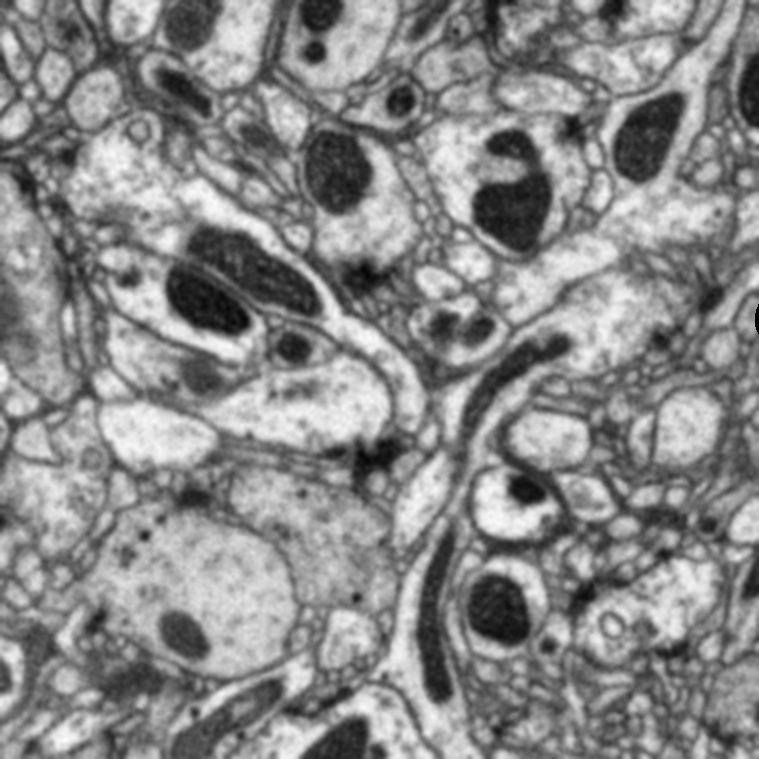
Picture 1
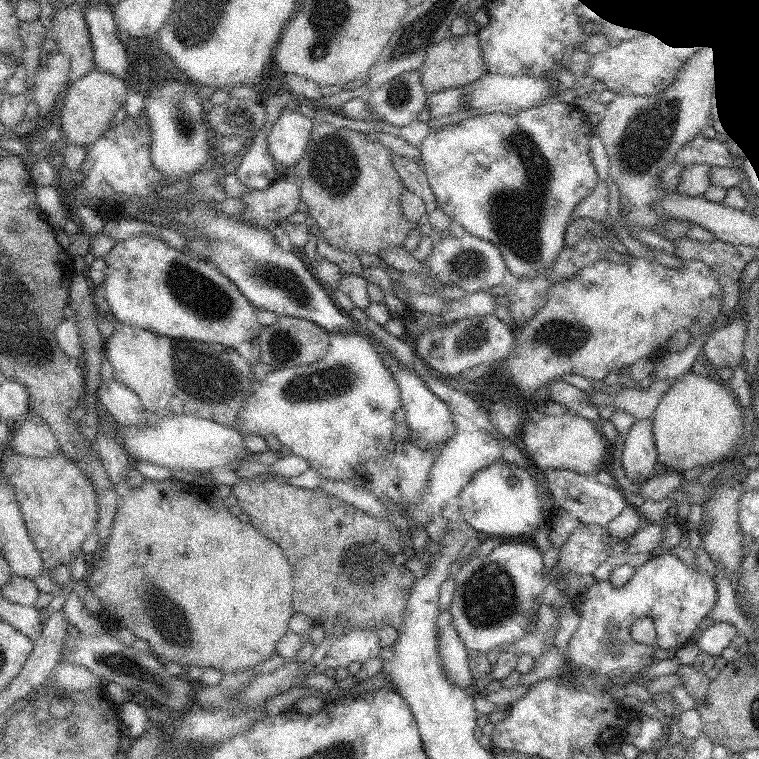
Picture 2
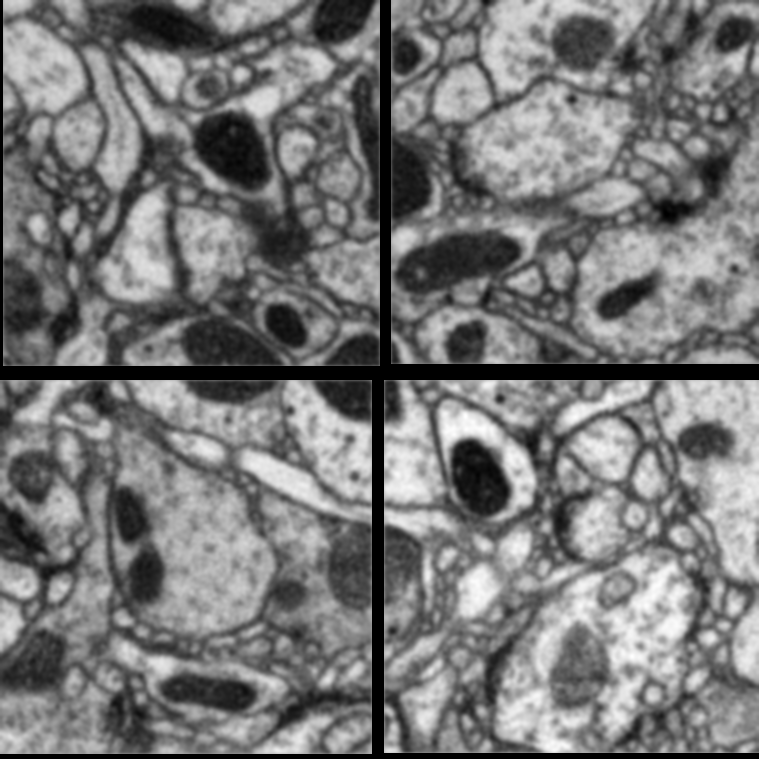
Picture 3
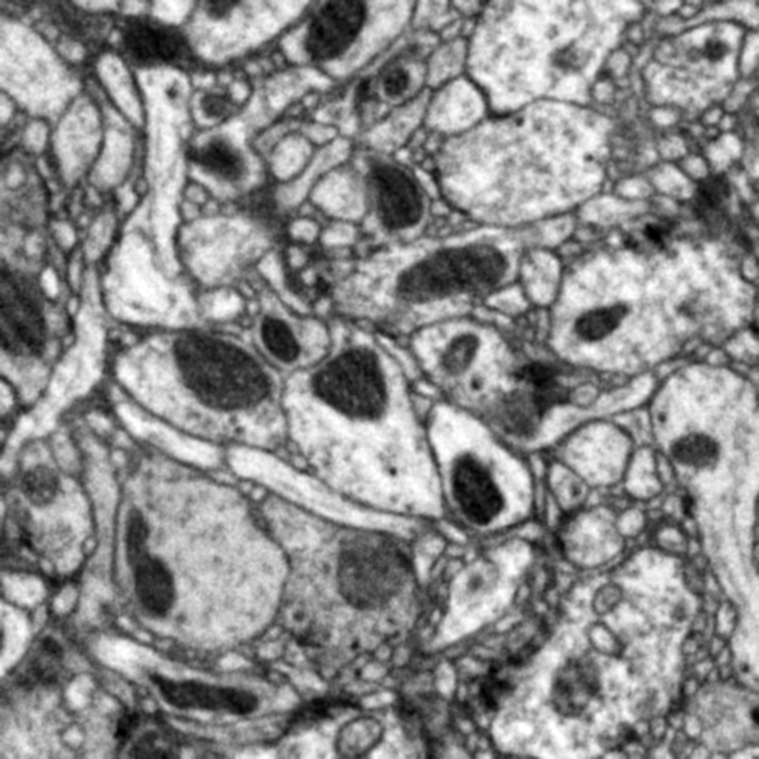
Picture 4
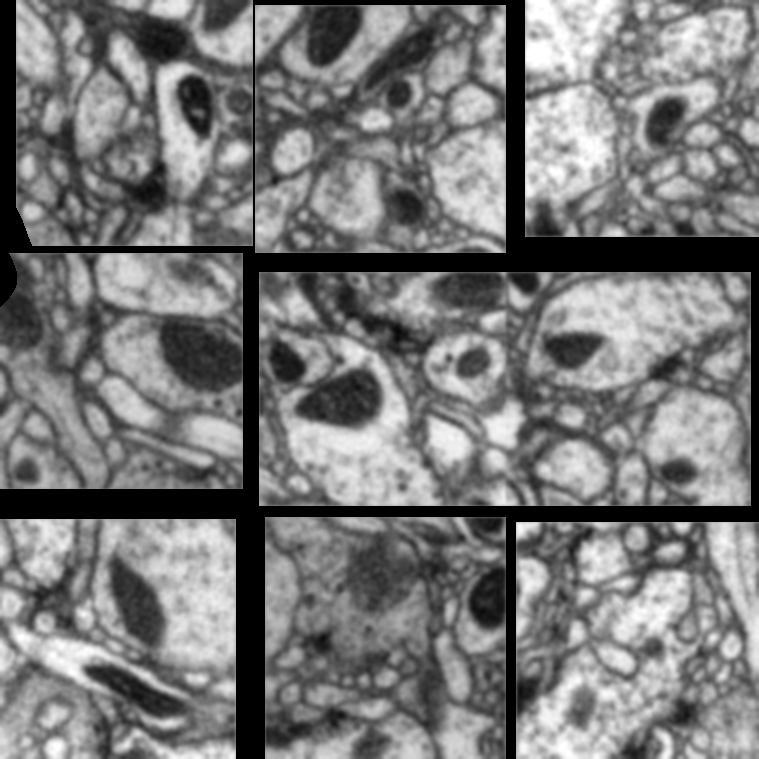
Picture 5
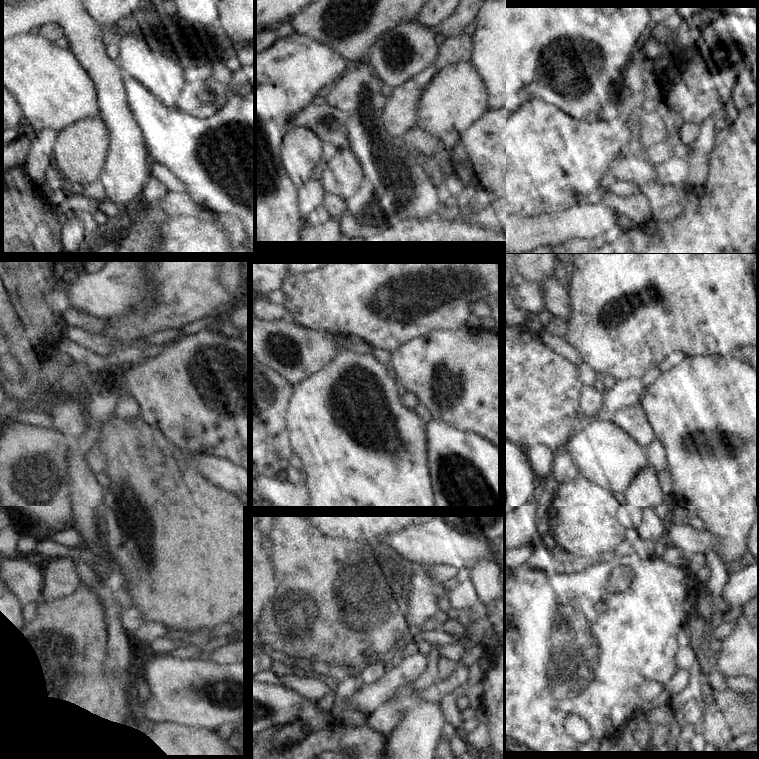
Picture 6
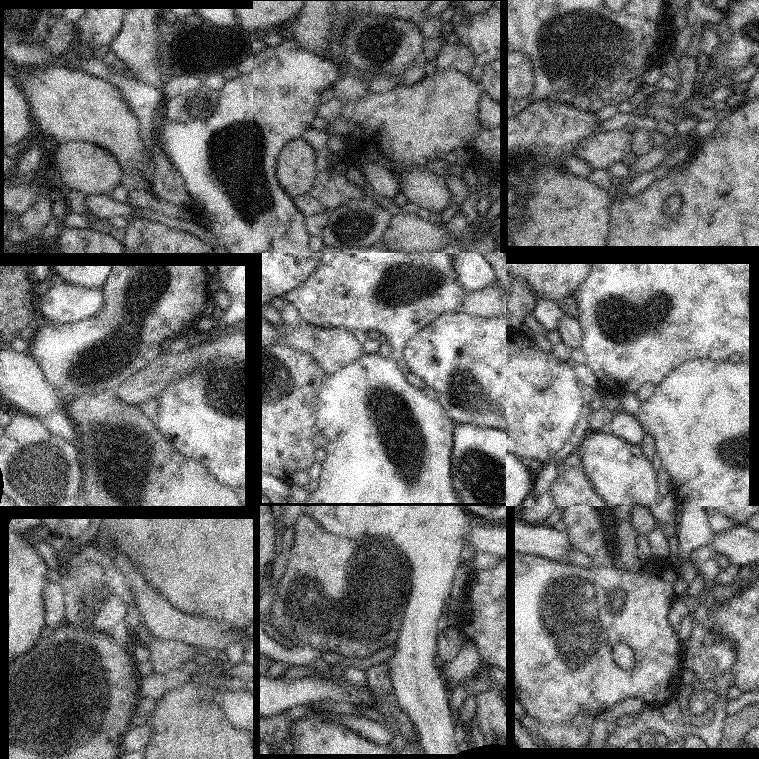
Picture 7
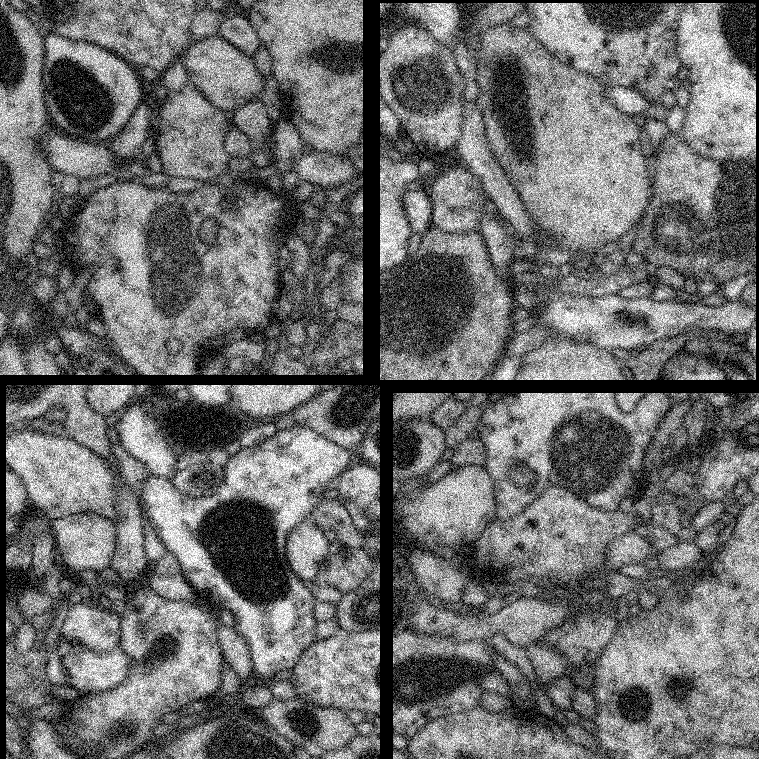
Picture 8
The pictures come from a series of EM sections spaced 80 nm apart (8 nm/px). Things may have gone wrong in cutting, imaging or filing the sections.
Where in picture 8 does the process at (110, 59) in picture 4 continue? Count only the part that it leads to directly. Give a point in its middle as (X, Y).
(233, 547)

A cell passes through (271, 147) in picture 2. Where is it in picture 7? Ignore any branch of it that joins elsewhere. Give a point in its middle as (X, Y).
(297, 168)

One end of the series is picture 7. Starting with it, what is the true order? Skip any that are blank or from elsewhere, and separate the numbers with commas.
7, 8, 6, 3, 4, 5, 2, 1

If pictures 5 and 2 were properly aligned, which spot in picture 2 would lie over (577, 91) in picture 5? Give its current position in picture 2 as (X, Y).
(558, 107)

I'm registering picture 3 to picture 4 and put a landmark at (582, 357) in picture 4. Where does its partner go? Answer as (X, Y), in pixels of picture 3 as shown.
(593, 341)

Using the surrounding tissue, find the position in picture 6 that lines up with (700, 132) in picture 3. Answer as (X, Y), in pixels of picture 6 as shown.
(685, 156)

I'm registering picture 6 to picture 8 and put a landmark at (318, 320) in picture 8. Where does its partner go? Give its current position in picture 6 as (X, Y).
(713, 696)

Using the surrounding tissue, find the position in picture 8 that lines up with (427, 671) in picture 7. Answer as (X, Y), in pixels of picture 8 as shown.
(23, 292)

